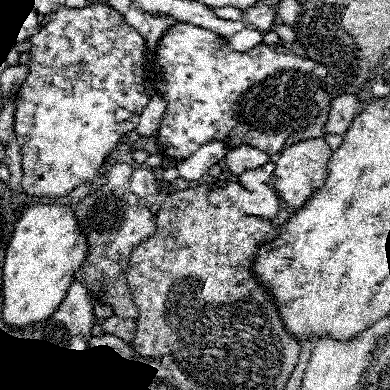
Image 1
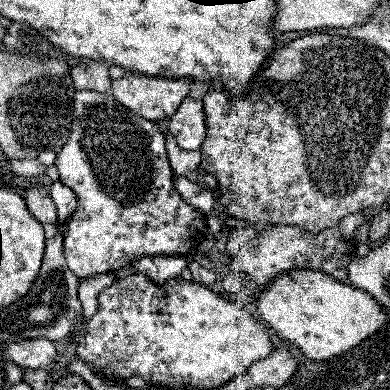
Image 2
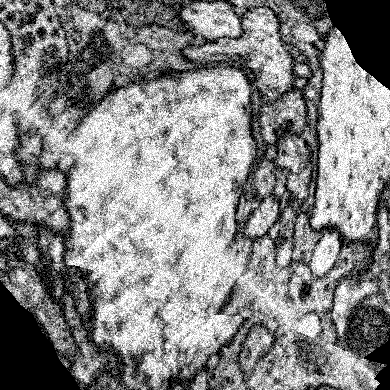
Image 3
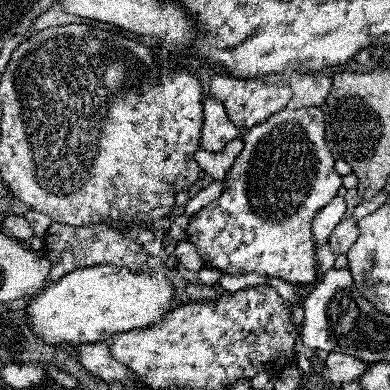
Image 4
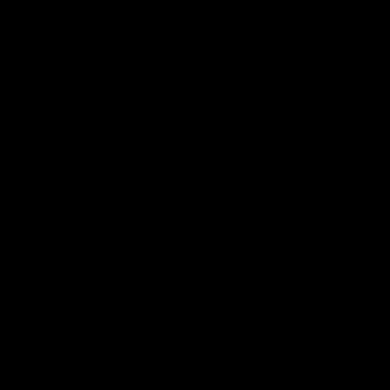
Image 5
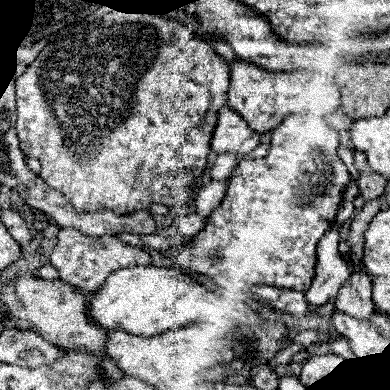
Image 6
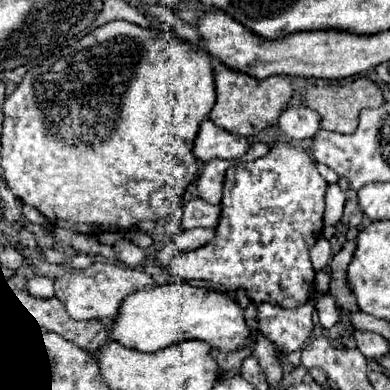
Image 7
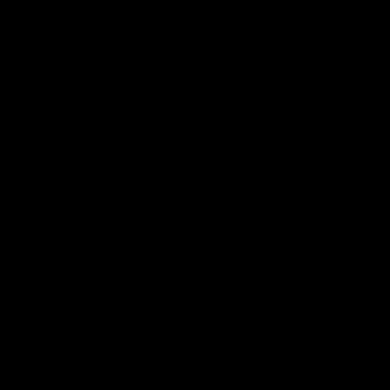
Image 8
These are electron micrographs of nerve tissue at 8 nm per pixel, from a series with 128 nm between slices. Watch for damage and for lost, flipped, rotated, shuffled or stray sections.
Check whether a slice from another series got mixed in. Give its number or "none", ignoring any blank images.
3

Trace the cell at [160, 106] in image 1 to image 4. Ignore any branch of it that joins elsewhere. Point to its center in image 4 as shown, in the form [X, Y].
[230, 284]

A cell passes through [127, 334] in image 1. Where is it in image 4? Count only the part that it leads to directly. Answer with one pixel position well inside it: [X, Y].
[14, 225]

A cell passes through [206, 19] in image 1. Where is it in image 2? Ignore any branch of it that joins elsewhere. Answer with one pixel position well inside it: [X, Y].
[50, 311]

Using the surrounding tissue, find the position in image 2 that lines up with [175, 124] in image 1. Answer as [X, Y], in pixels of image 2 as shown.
[162, 230]

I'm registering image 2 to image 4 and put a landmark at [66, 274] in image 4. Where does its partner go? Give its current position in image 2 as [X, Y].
[330, 276]

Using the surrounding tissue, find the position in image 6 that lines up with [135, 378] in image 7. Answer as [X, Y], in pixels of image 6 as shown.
[124, 358]

